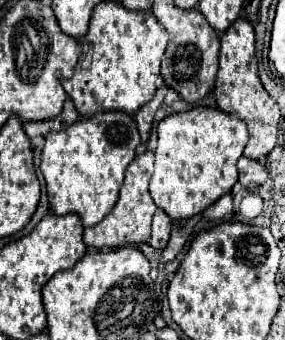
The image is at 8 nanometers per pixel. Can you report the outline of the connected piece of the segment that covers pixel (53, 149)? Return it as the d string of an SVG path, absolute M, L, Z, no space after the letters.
M100 111L92 117L78 119L64 131L50 131L42 149L40 169L46 179L52 211L56 215L78 213L84 227L100 223L118 201L126 167L136 157L138 145L136 119L124 111Z

